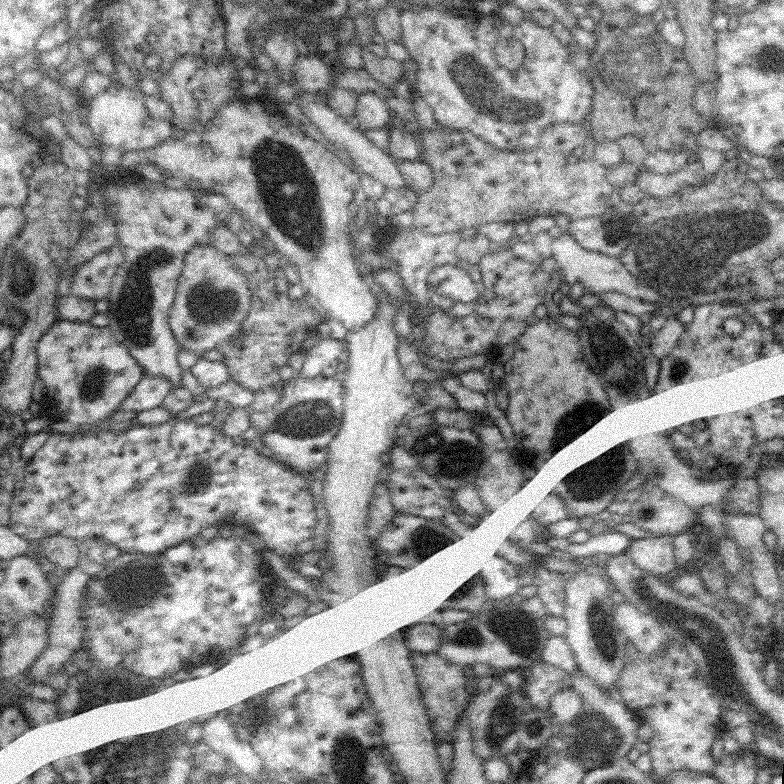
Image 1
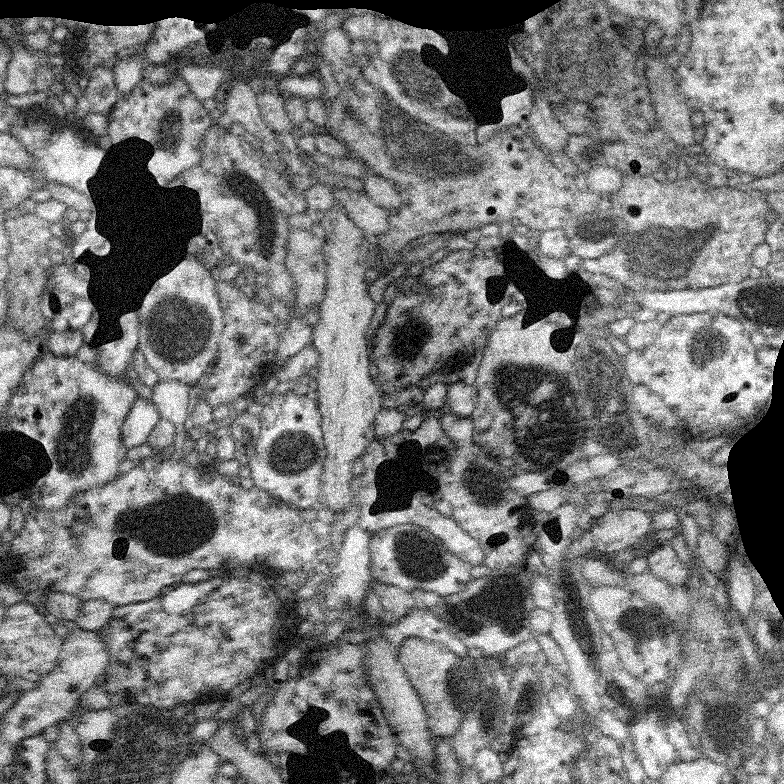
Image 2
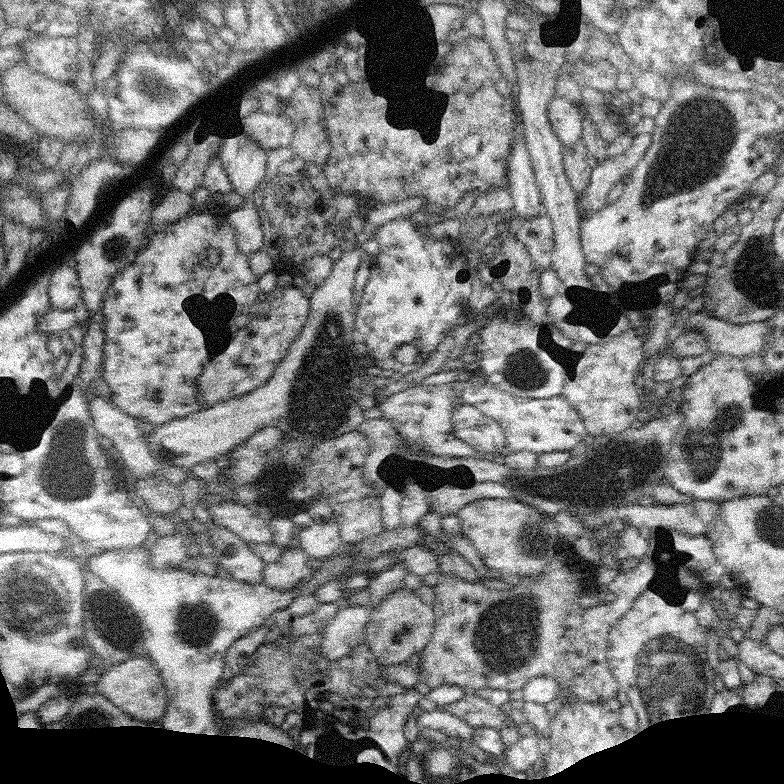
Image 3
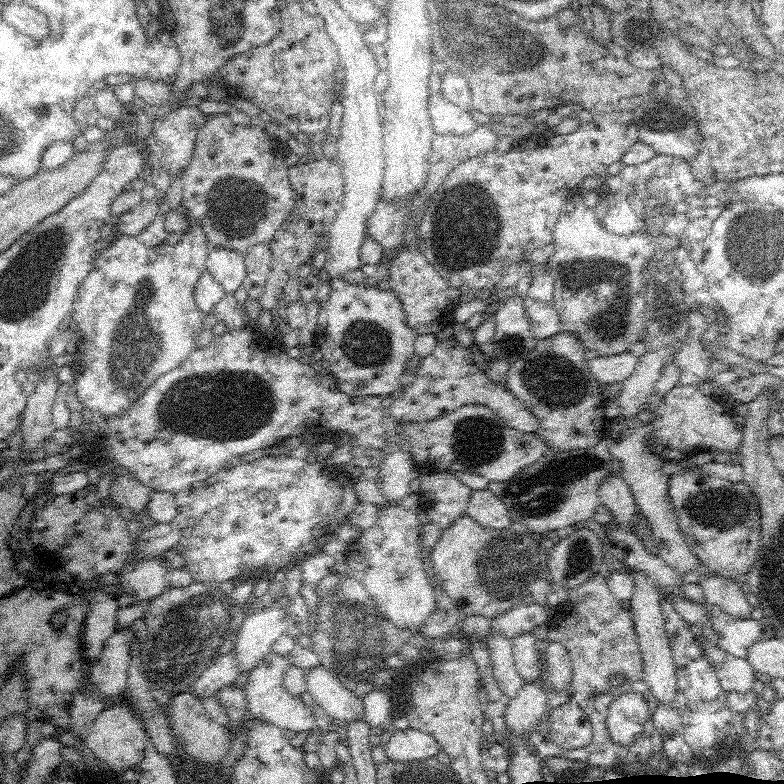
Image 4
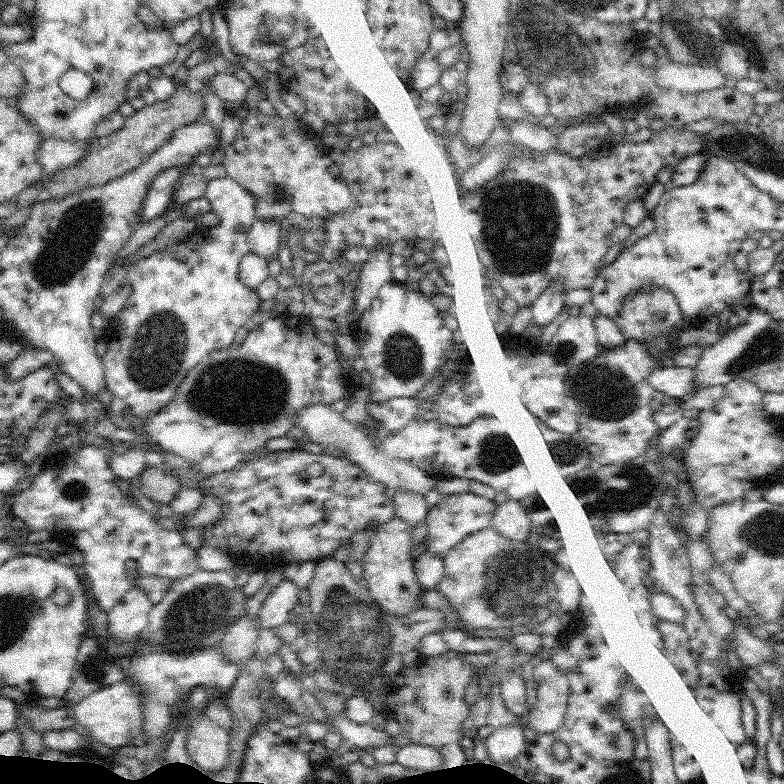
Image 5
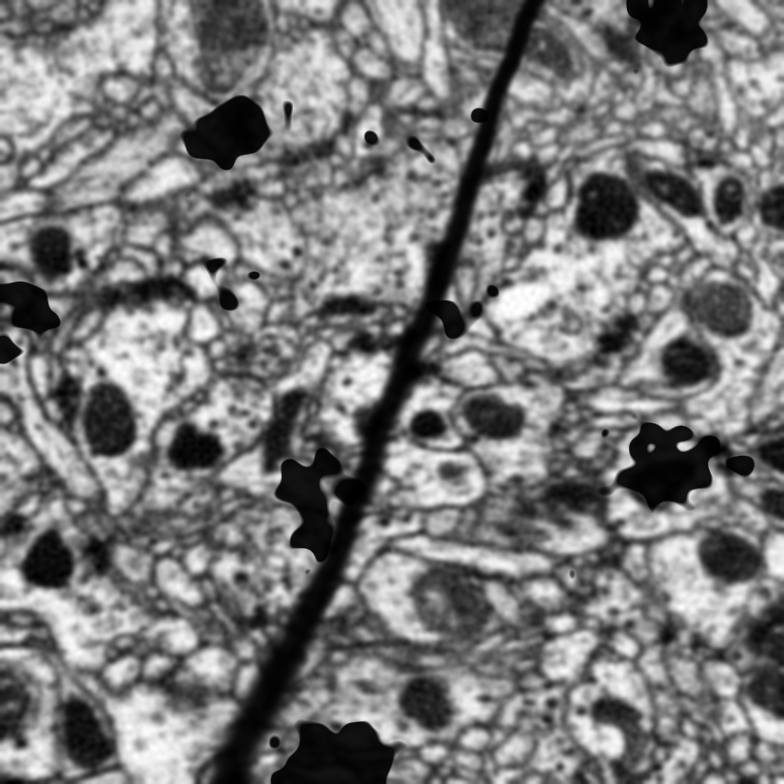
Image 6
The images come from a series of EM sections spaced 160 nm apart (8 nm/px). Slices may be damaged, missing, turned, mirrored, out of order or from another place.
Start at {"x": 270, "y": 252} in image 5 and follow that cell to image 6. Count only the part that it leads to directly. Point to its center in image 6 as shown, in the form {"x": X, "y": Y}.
{"x": 204, "y": 280}

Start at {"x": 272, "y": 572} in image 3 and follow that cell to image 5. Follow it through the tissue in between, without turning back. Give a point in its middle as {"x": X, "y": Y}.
{"x": 241, "y": 642}

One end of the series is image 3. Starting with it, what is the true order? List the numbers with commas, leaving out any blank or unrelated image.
3, 6, 5, 4, 2, 1

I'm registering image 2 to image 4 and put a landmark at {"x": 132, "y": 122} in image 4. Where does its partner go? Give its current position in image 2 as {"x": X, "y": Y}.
{"x": 78, "y": 234}

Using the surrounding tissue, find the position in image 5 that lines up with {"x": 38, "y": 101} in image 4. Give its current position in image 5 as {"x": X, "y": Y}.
{"x": 93, "y": 78}

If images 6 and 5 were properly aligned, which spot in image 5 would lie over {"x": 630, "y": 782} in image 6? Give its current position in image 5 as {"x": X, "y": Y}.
{"x": 648, "y": 763}

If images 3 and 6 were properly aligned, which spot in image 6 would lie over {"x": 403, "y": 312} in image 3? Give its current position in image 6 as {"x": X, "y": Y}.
{"x": 368, "y": 389}

